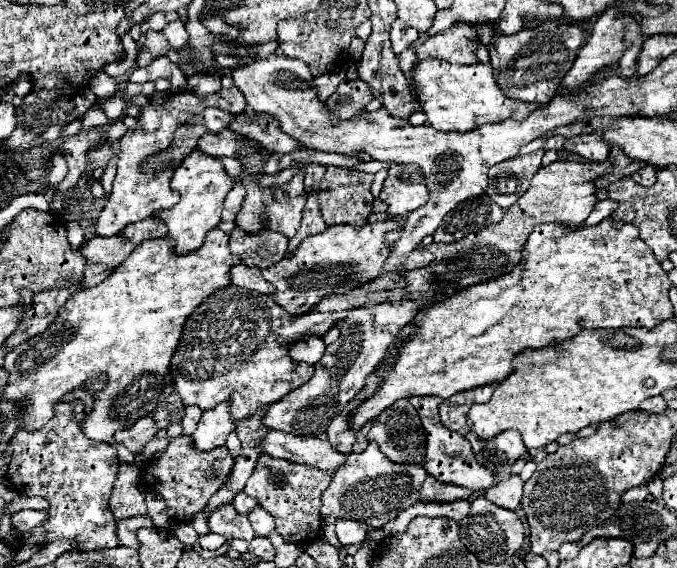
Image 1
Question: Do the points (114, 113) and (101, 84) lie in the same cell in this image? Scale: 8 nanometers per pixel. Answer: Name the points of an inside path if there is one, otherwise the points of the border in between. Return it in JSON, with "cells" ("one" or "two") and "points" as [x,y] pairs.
{"cells":"two","points":[[101,100],[106,98],[112,98],[119,93]]}

